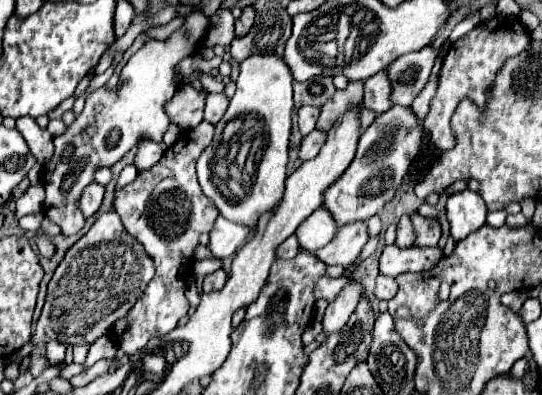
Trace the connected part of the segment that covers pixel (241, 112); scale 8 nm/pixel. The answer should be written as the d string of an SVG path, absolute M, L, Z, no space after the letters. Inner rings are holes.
M250 55L240 65L242 65L242 71L240 71L240 77L236 81L236 93L230 99L230 107L228 107L226 115L216 125L216 133L214 133L212 143L204 149L204 155L200 155L196 169L198 169L198 183L204 191L204 195L216 205L216 209L226 219L230 219L238 225L244 225L250 231L256 231L258 219L264 213L274 211L276 203L280 203L280 199L284 197L284 181L286 181L286 165L288 165L288 139L290 139L292 107L294 107L294 103L292 103L292 81L294 79L292 79L286 63L276 55ZM226 129L234 131L232 139L238 139L238 153L240 155L244 155L244 153L250 155L248 149L240 151L242 141L254 141L254 155L260 155L254 185L252 185L250 193L238 203L222 199L222 193L216 189L216 185L212 181L214 169L218 163L218 155L230 157L232 167L236 165L234 155L228 151L228 147L226 147L226 153L222 149Z

